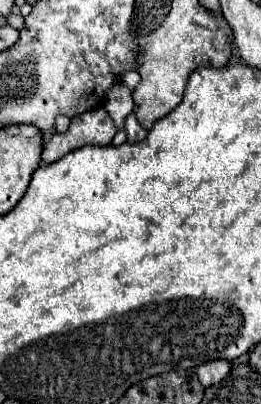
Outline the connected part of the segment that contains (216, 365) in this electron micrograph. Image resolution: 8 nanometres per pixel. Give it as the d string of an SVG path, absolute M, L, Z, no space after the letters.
M213 360L213 362L205 362L197 368L197 376L201 380L201 384L207 388L211 384L221 382L227 374L231 372L231 364L227 360Z

